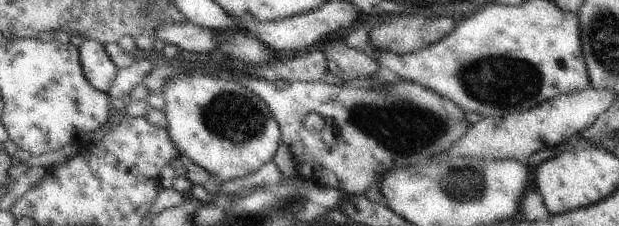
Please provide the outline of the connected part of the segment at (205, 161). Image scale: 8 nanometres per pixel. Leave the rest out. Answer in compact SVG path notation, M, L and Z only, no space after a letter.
M179 74L165 82L163 98L165 99L164 112L167 116L166 130L181 152L181 156L184 159L189 158L196 166L207 170L220 182L245 178L257 172L263 164L273 161L277 149L282 144L279 126L266 103L237 81L219 75Z

